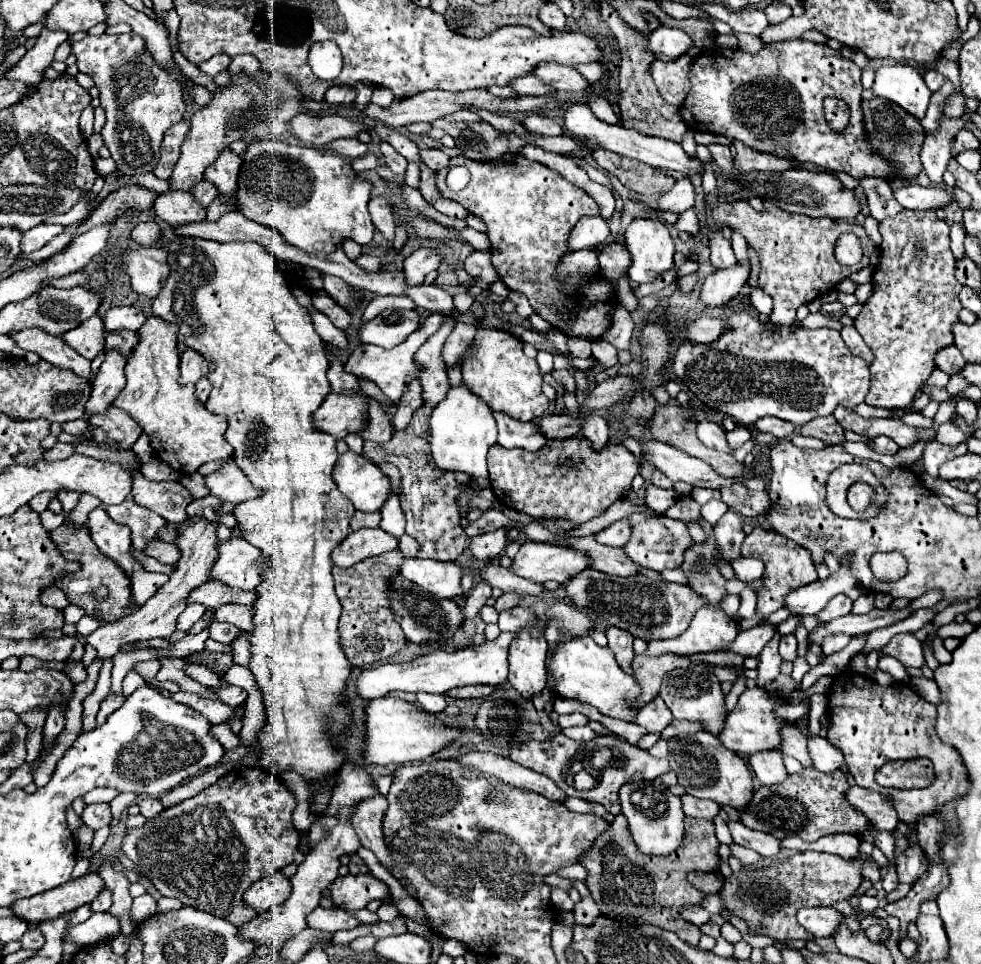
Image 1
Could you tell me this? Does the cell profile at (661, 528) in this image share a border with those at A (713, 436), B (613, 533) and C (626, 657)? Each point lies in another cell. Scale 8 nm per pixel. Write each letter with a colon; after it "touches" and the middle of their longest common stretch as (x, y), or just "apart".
A: apart
B: touches (630, 531)
C: apart

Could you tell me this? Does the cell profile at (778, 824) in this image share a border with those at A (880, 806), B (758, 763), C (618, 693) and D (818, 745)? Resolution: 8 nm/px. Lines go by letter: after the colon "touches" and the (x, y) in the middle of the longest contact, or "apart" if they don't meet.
A: touches (854, 808)
B: touches (774, 783)
C: apart
D: touches (824, 771)

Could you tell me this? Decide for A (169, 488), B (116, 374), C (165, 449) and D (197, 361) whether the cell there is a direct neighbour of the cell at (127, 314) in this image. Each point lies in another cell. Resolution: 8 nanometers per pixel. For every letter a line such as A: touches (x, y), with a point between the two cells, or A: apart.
A: apart
B: apart
C: touches (143, 323)
D: apart

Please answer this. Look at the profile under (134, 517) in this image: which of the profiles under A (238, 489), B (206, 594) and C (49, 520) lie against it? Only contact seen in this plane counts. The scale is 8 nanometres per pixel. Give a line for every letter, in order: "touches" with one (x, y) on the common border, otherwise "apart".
A: apart
B: apart
C: apart

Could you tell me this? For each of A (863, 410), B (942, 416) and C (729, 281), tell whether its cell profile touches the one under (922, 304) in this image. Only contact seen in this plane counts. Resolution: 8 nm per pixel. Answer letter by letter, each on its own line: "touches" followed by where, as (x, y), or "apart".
A: touches (879, 406)
B: apart
C: apart

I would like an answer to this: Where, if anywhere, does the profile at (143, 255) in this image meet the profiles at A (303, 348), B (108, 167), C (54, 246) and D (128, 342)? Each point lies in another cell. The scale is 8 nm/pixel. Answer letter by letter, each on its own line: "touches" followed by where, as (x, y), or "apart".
A: touches (169, 268)
B: apart
C: apart
D: apart

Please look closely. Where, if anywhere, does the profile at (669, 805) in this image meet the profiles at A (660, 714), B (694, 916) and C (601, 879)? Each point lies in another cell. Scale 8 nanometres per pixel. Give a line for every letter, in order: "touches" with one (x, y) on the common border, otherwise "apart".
A: apart
B: apart
C: touches (631, 835)

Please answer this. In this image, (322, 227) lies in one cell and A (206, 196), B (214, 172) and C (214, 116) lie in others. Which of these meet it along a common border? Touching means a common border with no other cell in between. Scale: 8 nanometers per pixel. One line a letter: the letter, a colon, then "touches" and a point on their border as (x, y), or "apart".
A: apart
B: touches (237, 183)
C: touches (271, 138)

